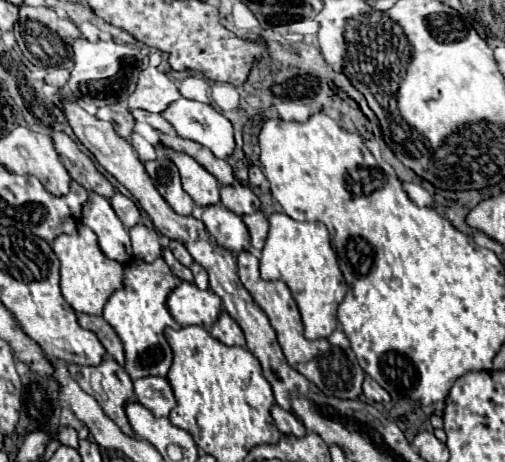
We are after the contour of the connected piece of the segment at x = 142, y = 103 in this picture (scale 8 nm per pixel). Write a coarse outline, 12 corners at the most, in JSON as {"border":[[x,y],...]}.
{"border":[[154,66],[140,72],[130,108],[162,112],[180,92]]}

